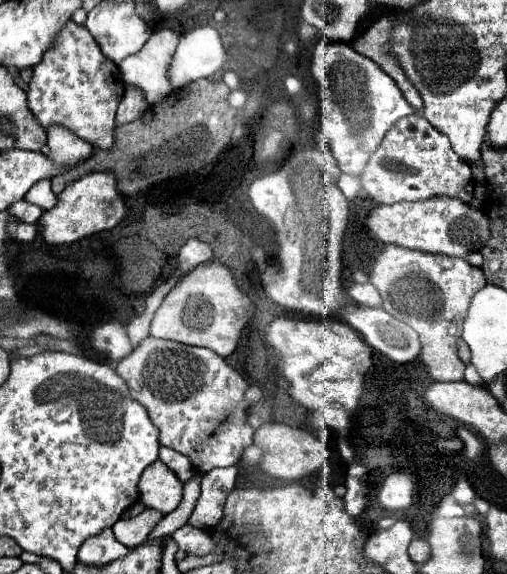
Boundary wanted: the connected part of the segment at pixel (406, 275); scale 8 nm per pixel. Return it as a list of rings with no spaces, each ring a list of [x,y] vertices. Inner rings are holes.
[[[387,245],[375,265],[371,267],[369,279],[383,297],[383,309],[393,317],[399,317],[411,325],[421,339],[421,361],[427,365],[429,375],[435,381],[459,381],[463,379],[465,365],[457,357],[457,339],[461,337],[461,325],[473,295],[487,285],[481,269],[471,267],[463,259],[443,257],[403,249],[399,245]]]

